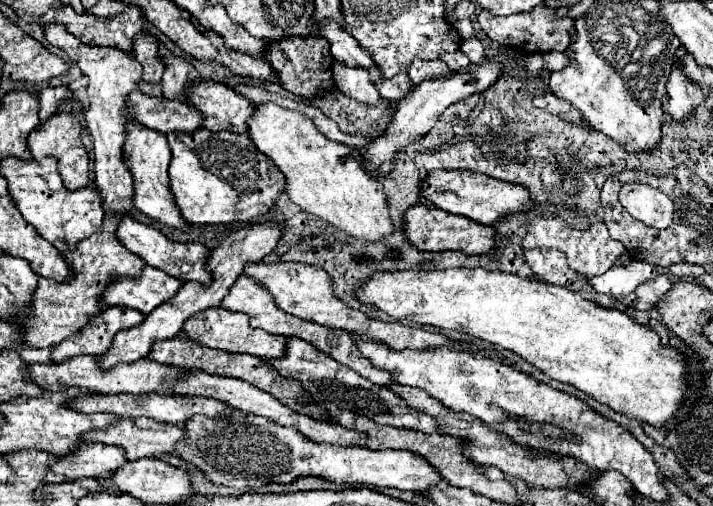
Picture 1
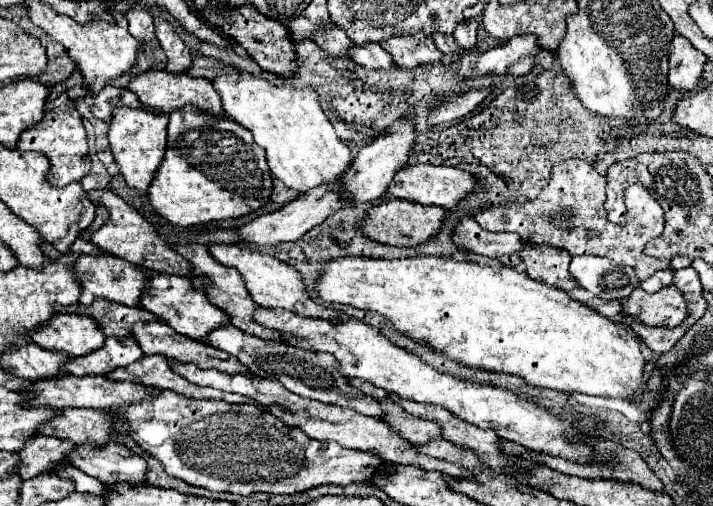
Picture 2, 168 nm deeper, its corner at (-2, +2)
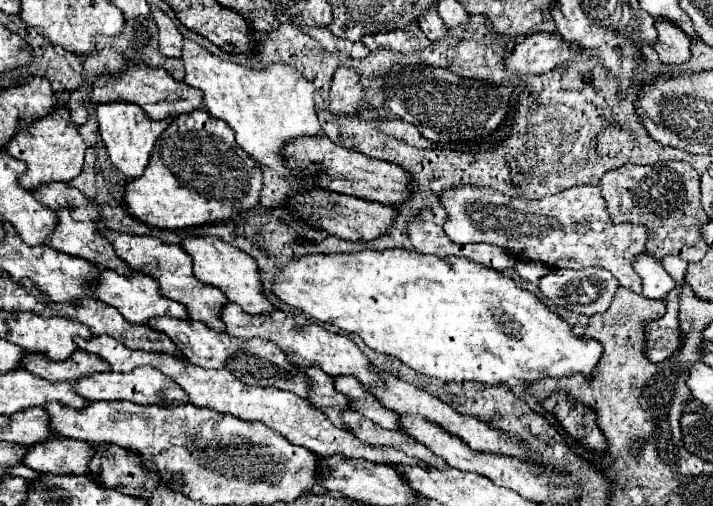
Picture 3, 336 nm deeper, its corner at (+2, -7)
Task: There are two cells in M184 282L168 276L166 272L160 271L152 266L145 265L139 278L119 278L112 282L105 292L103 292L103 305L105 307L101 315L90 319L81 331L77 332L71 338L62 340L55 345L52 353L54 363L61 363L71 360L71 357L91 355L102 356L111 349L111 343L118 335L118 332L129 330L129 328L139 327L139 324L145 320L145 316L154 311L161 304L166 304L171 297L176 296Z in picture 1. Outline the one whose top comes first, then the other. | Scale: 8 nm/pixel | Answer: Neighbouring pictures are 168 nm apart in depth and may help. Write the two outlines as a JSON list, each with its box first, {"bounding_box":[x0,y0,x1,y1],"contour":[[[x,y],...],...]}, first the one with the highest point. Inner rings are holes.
[{"bounding_box":[103,265,184,315],"contour":[[[145,265],[139,278],[119,278],[103,292],[103,305],[126,306],[147,315],[176,296],[184,282]]]},{"bounding_box":[52,306,145,363],"contour":[[[126,306],[106,307],[101,315],[90,319],[81,331],[55,345],[52,359],[54,363],[61,363],[74,356],[102,356],[111,349],[111,343],[118,332],[139,327],[145,316],[143,312]]]}]

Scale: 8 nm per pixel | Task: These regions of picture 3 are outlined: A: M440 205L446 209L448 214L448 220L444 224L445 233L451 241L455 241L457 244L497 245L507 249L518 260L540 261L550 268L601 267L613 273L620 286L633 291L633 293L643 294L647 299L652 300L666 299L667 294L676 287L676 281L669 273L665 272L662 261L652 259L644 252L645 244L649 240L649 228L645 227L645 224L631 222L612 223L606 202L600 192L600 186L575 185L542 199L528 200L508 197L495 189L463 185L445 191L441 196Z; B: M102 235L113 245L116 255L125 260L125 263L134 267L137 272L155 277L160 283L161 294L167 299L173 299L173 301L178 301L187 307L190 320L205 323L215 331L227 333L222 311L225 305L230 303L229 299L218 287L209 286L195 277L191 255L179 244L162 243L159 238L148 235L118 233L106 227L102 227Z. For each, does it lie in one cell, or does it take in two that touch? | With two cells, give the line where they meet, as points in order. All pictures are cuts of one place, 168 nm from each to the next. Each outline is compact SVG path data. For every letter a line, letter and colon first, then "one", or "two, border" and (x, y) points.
A: two, border (643, 252), (633, 264), (634, 270), (642, 281), (642, 293)
B: one

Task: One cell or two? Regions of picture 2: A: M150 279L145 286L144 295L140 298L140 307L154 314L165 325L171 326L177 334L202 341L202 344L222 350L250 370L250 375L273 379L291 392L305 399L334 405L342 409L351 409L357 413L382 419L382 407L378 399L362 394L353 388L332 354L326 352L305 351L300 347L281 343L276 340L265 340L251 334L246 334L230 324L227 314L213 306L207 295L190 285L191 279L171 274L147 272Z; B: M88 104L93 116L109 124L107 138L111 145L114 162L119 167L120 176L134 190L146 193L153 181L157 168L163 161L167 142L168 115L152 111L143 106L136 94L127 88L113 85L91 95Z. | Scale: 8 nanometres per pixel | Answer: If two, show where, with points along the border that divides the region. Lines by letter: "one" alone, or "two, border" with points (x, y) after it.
A: two, border (229, 323), (218, 325), (203, 341)
B: two, border (145, 108), (140, 106), (116, 107), (111, 113), (109, 123)

